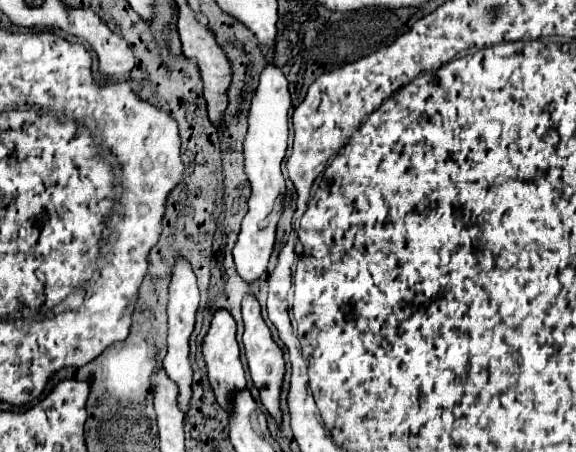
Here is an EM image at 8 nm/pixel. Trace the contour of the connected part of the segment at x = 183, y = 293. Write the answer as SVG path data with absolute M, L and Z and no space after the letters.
M178 255L174 261L168 291L170 291L170 299L168 299L168 353L164 357L164 369L166 369L168 377L178 383L178 387L180 387L178 401L180 401L182 411L186 413L188 401L190 401L190 383L192 383L192 367L188 361L188 351L190 351L188 339L190 339L194 323L196 323L196 309L200 303L200 293L198 293L198 285L196 285L196 275L194 275L190 263L182 255Z

